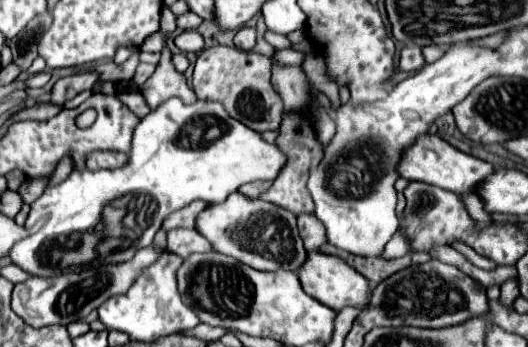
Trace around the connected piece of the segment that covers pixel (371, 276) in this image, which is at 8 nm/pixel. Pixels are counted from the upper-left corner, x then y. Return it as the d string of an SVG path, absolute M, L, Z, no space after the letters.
M324 243L320 247L322 253L326 255L334 255L334 257L340 257L344 259L352 269L356 269L360 275L364 275L372 285L378 285L380 281L384 281L386 277L394 275L396 271L404 269L404 267L410 267L410 265L416 265L416 263L424 263L430 259L428 253L424 251L418 251L418 253L406 253L404 257L398 257L398 259L384 259L384 257L362 257L362 255L352 255L348 251L340 251L336 247L332 247L330 243Z

